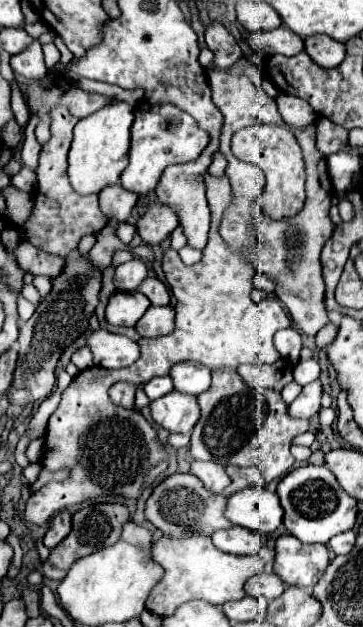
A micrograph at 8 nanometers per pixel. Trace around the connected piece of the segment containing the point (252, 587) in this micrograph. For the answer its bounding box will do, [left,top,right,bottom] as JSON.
[245,572,285,600]

